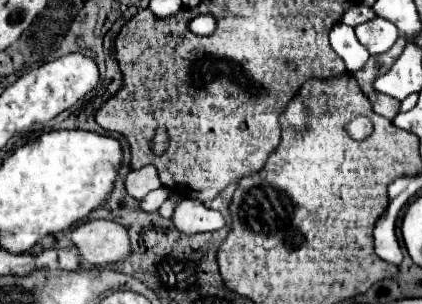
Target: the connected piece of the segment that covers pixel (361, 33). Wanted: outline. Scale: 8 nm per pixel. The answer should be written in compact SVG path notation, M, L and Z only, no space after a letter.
M377 17L373 21L357 25L355 35L359 43L369 51L369 55L381 55L397 41L397 27L391 21Z

